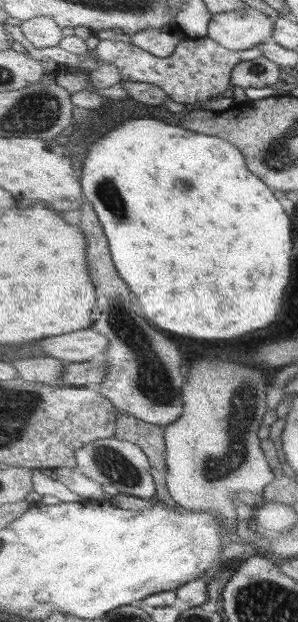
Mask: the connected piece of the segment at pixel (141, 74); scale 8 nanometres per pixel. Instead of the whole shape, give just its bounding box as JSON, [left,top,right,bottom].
[37,36,264,104]

